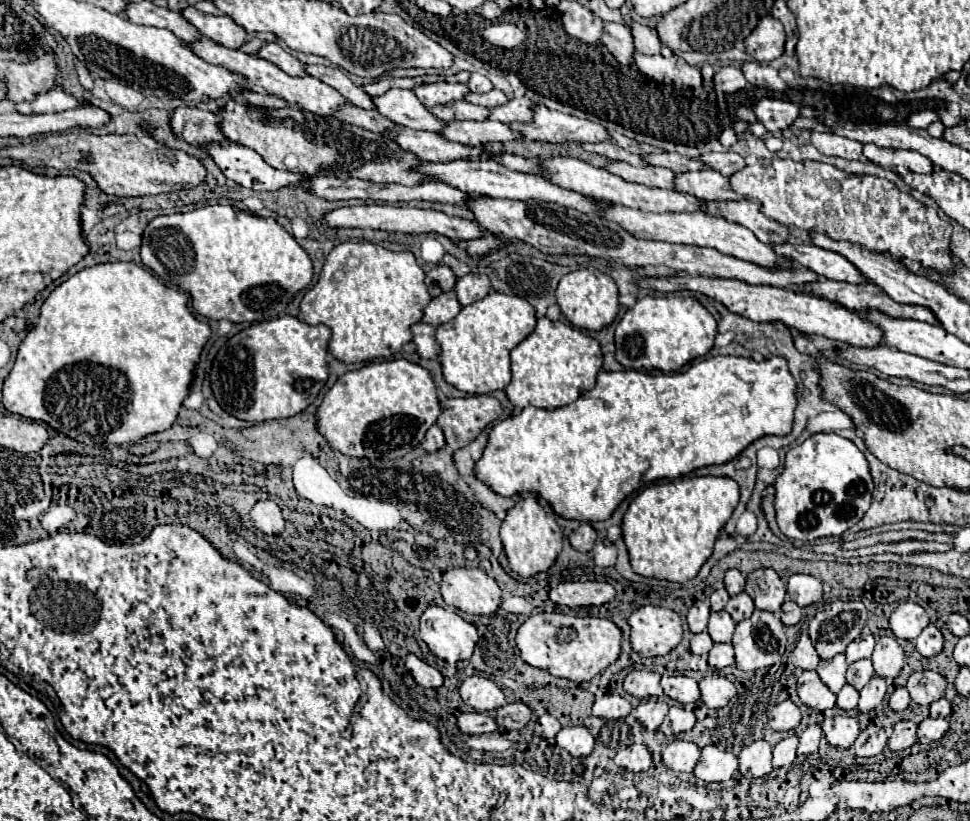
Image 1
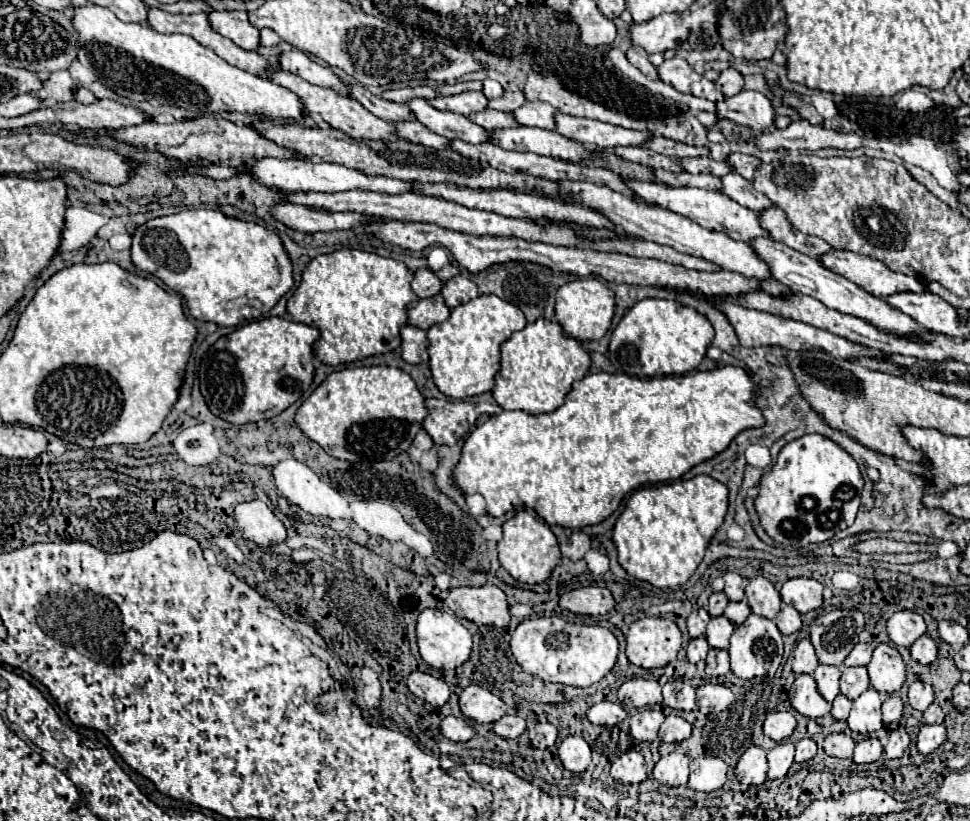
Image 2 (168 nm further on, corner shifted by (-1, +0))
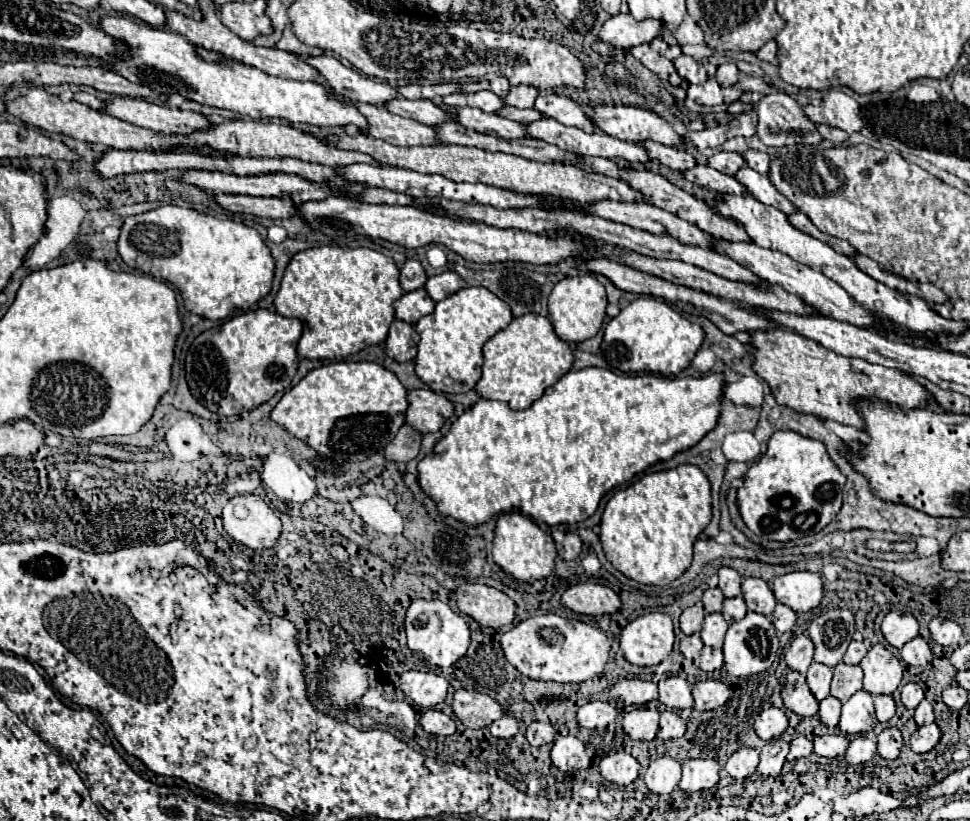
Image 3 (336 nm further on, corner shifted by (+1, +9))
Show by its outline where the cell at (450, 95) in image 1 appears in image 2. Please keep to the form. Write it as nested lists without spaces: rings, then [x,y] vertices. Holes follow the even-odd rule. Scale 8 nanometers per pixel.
[[[474,91],[450,95],[450,97],[434,97],[428,103],[440,111],[452,111],[452,113],[460,113],[466,117],[472,113],[484,111],[488,107],[488,99],[484,97],[484,93],[474,93]]]

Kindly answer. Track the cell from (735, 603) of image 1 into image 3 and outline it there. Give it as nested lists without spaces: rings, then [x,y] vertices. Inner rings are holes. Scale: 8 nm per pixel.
[[[726,598],[724,606],[722,606],[722,616],[726,618],[726,622],[742,620],[742,616],[746,616],[746,602],[744,602],[744,598]]]

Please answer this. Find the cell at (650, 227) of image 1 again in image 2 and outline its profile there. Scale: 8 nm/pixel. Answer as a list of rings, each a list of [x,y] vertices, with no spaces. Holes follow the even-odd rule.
[[[758,237],[754,239],[752,243],[752,249],[768,263],[770,271],[772,271],[772,277],[776,281],[780,281],[782,285],[788,285],[788,289],[792,291],[800,291],[804,295],[810,295],[818,301],[822,301],[826,307],[830,309],[836,309],[840,313],[848,313],[848,315],[856,315],[856,317],[862,317],[866,321],[870,321],[872,325],[888,331],[888,333],[894,333],[894,335],[900,335],[900,337],[906,337],[906,335],[920,335],[924,331],[924,327],[920,327],[912,317],[900,313],[898,309],[892,309],[884,299],[878,299],[874,295],[870,295],[868,291],[864,291],[862,287],[858,287],[856,283],[848,281],[846,277],[826,269],[818,259],[814,257],[808,257],[784,243],[778,243],[778,241],[772,241],[770,237]]]

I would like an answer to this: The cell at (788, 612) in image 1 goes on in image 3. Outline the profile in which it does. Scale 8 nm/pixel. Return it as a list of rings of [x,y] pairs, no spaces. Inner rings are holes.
[[[776,604],[774,612],[772,612],[772,624],[782,634],[796,624],[796,612],[786,604]]]

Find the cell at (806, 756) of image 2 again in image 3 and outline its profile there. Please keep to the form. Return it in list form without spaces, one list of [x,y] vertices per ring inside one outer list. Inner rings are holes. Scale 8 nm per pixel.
[[[798,736],[790,742],[790,752],[788,752],[788,760],[796,760],[802,756],[808,756],[812,752],[812,740],[806,736]]]

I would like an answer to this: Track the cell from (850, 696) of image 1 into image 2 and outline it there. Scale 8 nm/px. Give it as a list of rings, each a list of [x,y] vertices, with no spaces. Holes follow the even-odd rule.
[[[838,695],[832,703],[832,711],[830,715],[836,719],[836,721],[846,721],[848,719],[848,713],[850,713],[850,707],[852,707],[852,701],[844,695]]]

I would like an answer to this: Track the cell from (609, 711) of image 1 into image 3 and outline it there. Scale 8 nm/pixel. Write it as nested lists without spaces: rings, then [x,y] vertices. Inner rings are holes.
[[[594,700],[578,708],[578,724],[584,728],[606,728],[618,716],[616,706],[610,702]]]

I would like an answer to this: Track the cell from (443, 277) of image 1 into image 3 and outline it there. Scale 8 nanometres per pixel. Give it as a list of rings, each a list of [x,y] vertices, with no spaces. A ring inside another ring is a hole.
[[[406,260],[404,268],[400,268],[400,286],[404,292],[414,292],[426,284],[428,276],[420,264],[420,260]]]

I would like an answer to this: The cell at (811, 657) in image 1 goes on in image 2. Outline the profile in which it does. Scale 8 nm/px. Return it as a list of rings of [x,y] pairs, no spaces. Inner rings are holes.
[[[802,639],[792,653],[792,671],[796,675],[800,675],[800,673],[812,675],[816,667],[818,667],[818,659],[816,659],[816,653],[814,653],[810,639]]]

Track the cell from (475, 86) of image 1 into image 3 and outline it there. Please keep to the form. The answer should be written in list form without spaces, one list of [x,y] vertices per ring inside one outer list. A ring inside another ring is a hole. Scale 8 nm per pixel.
[[[496,76],[496,78],[490,80],[490,90],[494,94],[498,94],[498,96],[506,96],[506,92],[510,90],[510,84],[508,84],[508,80],[504,76]]]

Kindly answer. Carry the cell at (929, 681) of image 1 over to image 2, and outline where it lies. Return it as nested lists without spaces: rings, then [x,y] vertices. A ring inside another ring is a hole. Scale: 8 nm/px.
[[[914,681],[914,683],[908,687],[908,703],[912,705],[912,709],[924,711],[932,701],[934,701],[932,685],[922,683],[922,681]]]

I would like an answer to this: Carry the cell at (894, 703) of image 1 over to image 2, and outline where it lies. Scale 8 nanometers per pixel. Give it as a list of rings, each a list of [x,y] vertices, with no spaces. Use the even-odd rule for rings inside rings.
[[[890,695],[890,697],[884,699],[882,717],[884,717],[886,725],[900,721],[900,717],[902,717],[902,699],[898,695]]]

